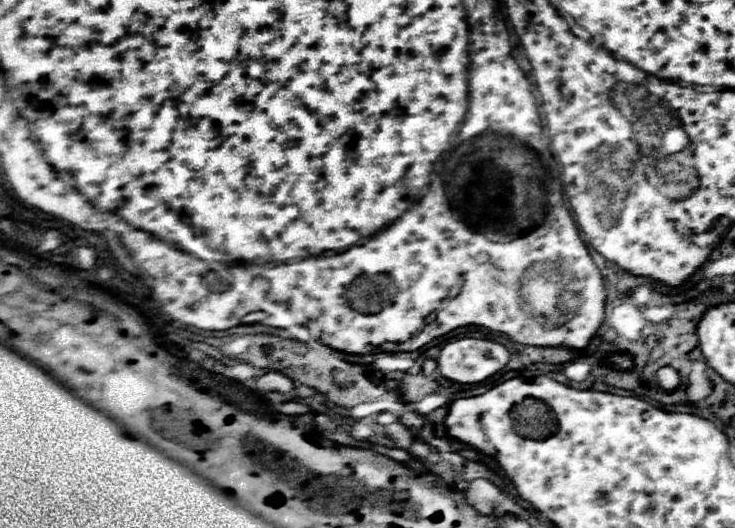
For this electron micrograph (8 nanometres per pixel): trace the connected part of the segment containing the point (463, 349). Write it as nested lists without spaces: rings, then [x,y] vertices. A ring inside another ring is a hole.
[[[460,338],[448,342],[438,356],[438,372],[458,384],[474,384],[502,370],[510,360],[510,352],[494,342],[480,338]]]

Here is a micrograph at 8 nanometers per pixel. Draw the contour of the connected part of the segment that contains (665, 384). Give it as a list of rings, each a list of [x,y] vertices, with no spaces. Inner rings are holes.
[[[660,368],[656,372],[656,382],[658,386],[664,390],[664,392],[674,392],[678,386],[680,386],[680,374],[674,370],[674,368]],[[674,382],[676,382],[676,388],[674,388]]]

